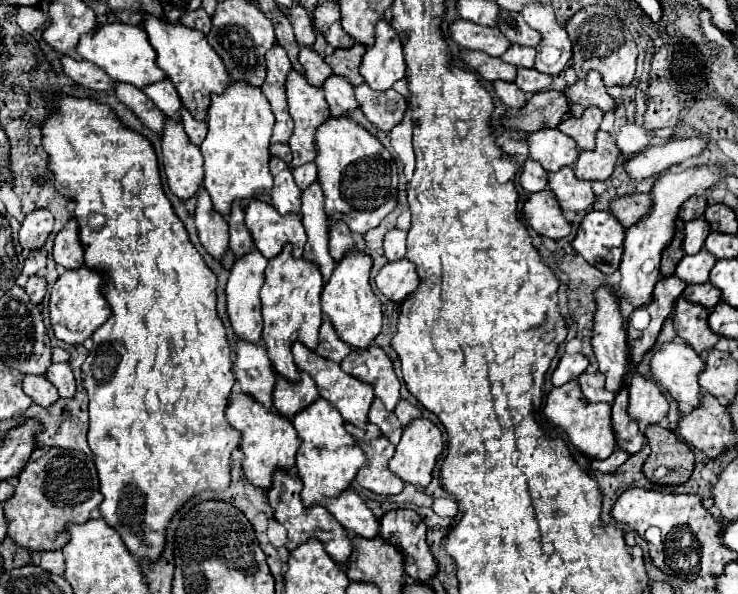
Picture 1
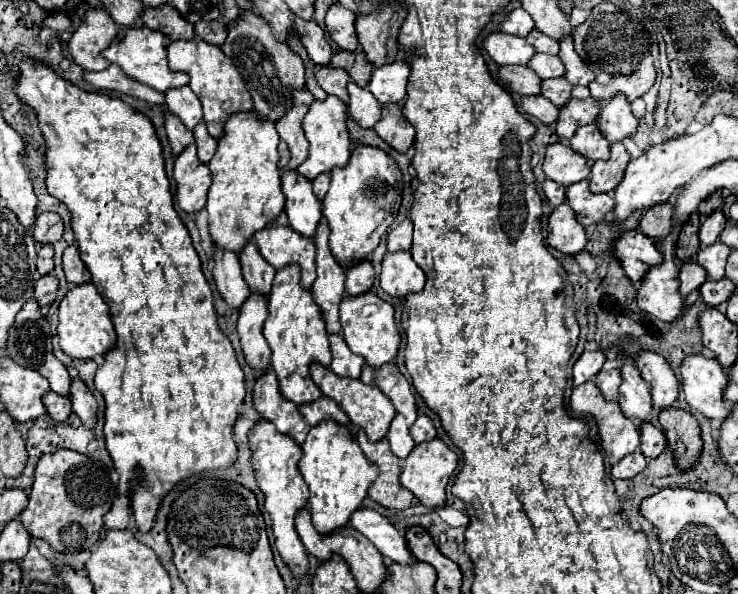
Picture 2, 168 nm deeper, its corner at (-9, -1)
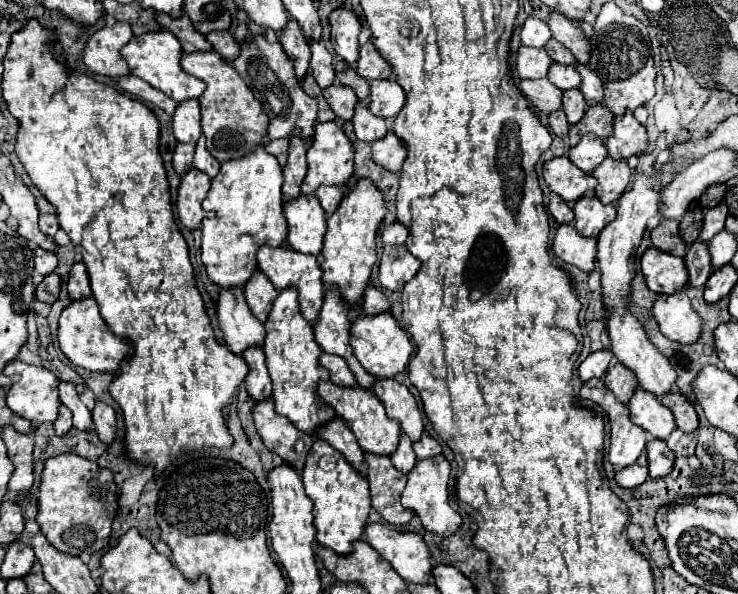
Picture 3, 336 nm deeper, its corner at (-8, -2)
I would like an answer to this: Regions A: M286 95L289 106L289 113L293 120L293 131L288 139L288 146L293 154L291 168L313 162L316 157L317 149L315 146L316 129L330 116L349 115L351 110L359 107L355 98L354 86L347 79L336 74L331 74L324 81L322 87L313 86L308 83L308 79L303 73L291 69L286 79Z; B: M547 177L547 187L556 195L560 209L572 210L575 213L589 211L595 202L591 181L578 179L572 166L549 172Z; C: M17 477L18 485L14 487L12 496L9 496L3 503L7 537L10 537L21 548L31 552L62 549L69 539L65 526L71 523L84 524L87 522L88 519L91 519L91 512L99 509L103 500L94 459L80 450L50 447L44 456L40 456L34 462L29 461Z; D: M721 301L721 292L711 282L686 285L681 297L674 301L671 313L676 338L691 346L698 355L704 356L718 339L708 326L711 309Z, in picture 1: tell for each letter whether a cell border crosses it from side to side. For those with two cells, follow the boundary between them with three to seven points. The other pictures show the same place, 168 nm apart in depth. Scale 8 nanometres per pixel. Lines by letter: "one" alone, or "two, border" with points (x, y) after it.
A: two, border (320, 87), (323, 89), (325, 101), (331, 114)
B: one
C: one
D: two, border (680, 297), (695, 303), (710, 309)

